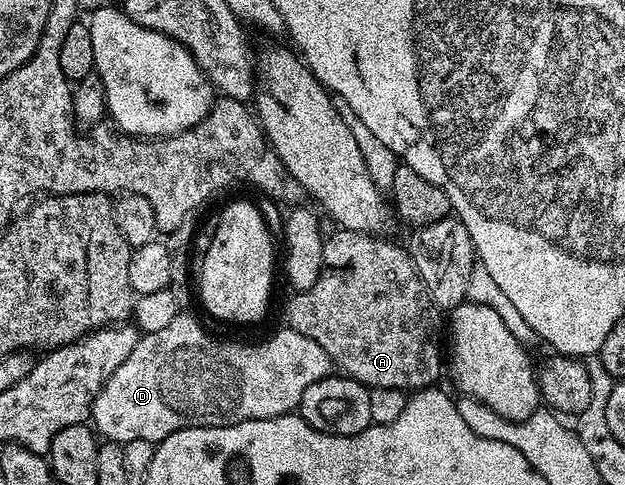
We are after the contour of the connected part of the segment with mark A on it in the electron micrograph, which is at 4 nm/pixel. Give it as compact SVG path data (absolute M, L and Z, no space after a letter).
M341 229L335 230L335 232L335 235L327 234L325 236L322 268L320 269L320 277L316 277L316 285L312 285L312 289L307 291L291 294L290 304L286 307L286 319L290 322L287 323L289 330L316 341L316 345L320 345L320 349L324 349L324 353L328 353L331 364L339 372L349 375L350 378L356 381L360 381L366 387L400 389L407 393L413 393L421 391L424 387L435 386L439 382L437 379L441 377L442 373L444 375L444 315L432 301L432 297L428 293L428 289L412 261L409 250L405 246L397 247L396 244L382 239L386 237L379 237L374 233L343 231Z

